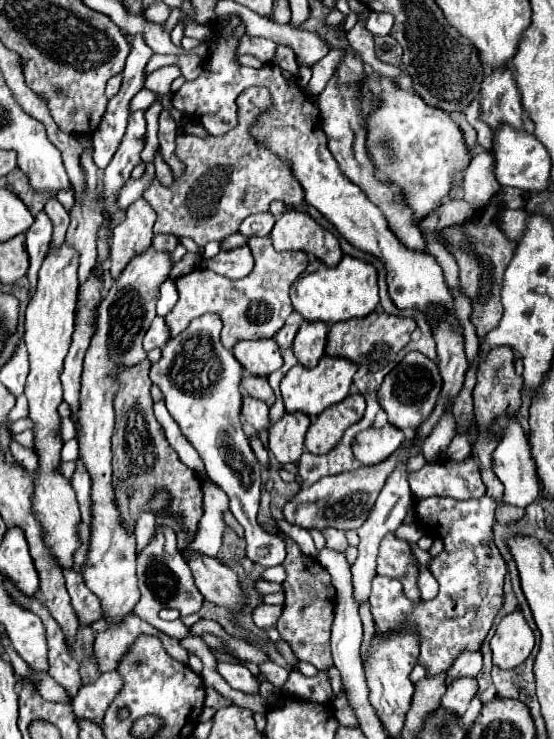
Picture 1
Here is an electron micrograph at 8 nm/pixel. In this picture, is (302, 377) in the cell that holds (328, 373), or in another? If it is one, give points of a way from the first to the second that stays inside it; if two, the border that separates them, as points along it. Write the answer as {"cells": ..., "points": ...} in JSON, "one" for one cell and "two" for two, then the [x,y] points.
{"cells":"one","points":[[323,385]]}

